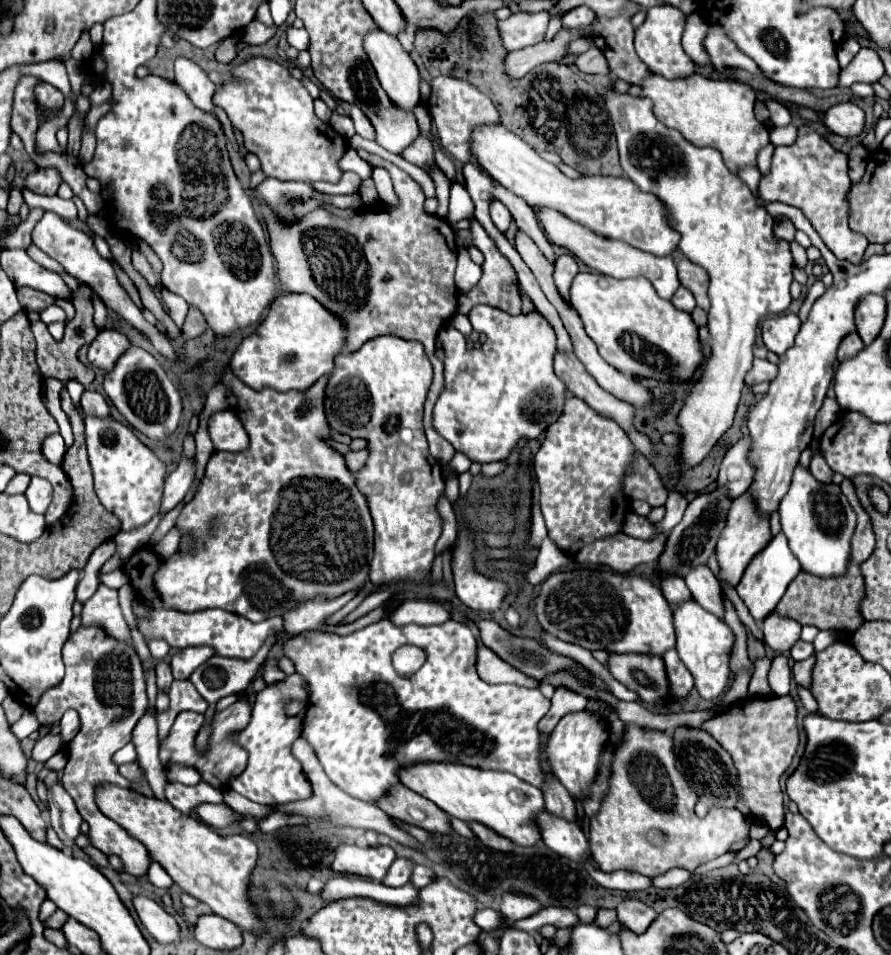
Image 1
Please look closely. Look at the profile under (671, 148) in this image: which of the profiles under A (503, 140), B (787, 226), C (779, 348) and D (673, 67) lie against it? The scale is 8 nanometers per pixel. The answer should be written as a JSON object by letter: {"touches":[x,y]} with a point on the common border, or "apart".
{"A":{"touches":[660,201]},"B":{"touches":[776,235]},"C":{"touches":[772,316]},"D":"apart"}

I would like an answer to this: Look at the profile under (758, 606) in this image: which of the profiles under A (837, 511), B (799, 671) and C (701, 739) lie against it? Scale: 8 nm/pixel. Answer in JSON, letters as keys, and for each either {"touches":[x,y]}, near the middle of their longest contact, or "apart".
{"A":{"touches":[790,549]},"B":"apart","C":"apart"}

